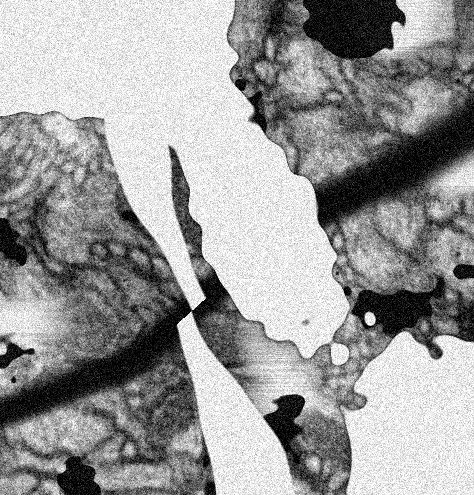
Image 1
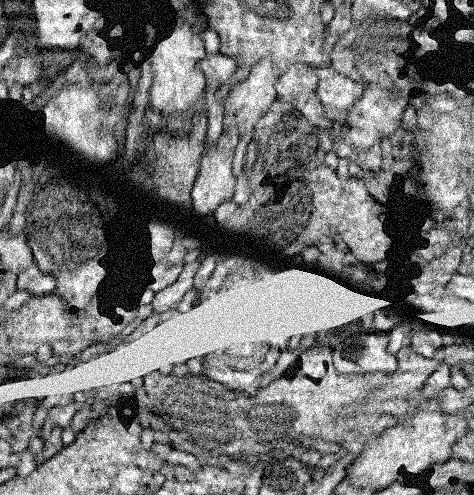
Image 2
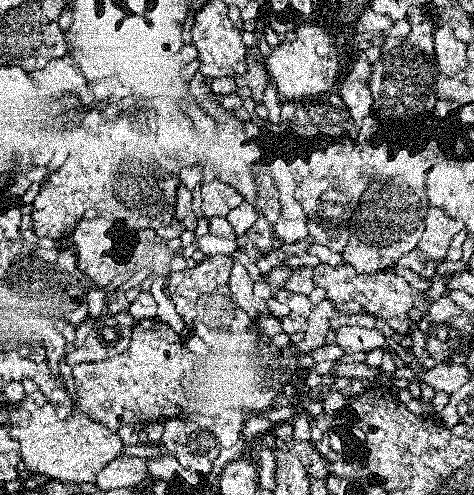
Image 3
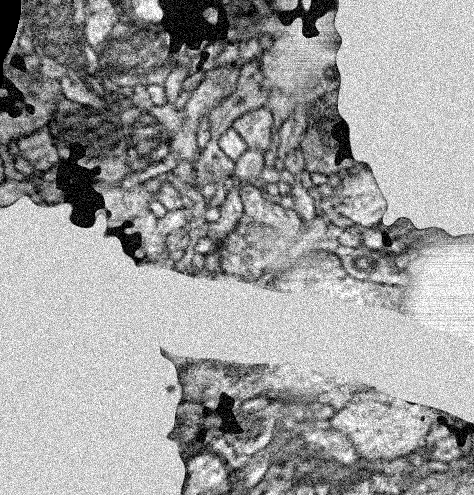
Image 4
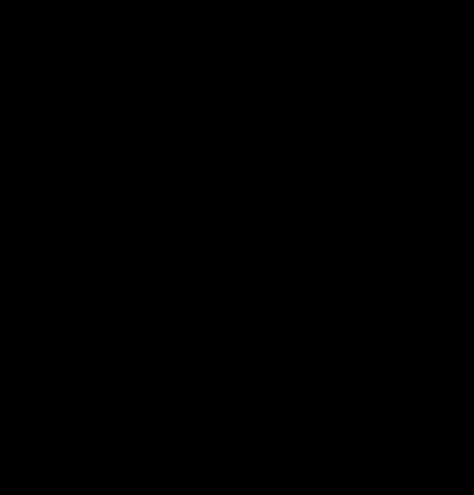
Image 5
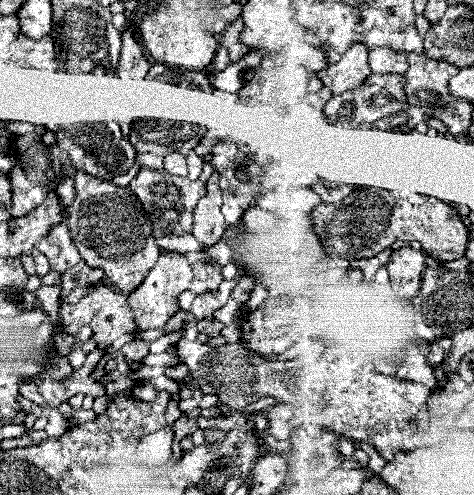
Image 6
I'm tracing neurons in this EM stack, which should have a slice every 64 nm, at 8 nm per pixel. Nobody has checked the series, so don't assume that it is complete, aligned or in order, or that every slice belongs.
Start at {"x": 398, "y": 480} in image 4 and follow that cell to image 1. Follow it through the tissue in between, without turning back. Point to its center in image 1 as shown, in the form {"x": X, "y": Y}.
{"x": 52, "y": 487}

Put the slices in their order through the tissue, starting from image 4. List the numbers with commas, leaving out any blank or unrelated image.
4, 3, 6, 2, 1

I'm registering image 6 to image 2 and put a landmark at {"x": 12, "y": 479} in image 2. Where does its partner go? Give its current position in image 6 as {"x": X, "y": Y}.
{"x": 42, "y": 440}

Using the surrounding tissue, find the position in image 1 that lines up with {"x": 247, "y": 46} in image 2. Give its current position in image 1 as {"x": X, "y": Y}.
{"x": 242, "y": 49}

